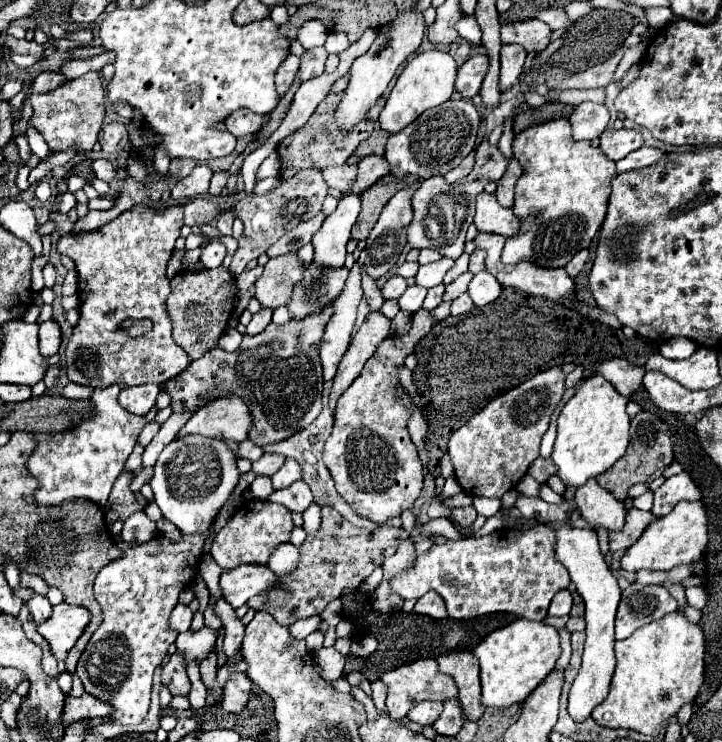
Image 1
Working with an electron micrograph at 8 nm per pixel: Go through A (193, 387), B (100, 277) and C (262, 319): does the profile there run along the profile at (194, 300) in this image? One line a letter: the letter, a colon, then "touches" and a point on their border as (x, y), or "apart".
A: touches (204, 353)
B: touches (171, 324)
C: apart

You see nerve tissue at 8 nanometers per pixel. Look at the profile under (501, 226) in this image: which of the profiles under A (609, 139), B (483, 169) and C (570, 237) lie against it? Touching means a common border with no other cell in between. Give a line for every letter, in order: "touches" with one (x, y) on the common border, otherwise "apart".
A: apart
B: touches (473, 205)
C: touches (519, 223)

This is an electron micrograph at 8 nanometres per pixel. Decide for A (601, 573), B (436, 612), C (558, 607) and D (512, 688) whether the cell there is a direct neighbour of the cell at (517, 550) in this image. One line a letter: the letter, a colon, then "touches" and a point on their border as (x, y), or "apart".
A: touches (560, 562)
B: touches (440, 596)
C: touches (552, 599)
D: touches (530, 619)

